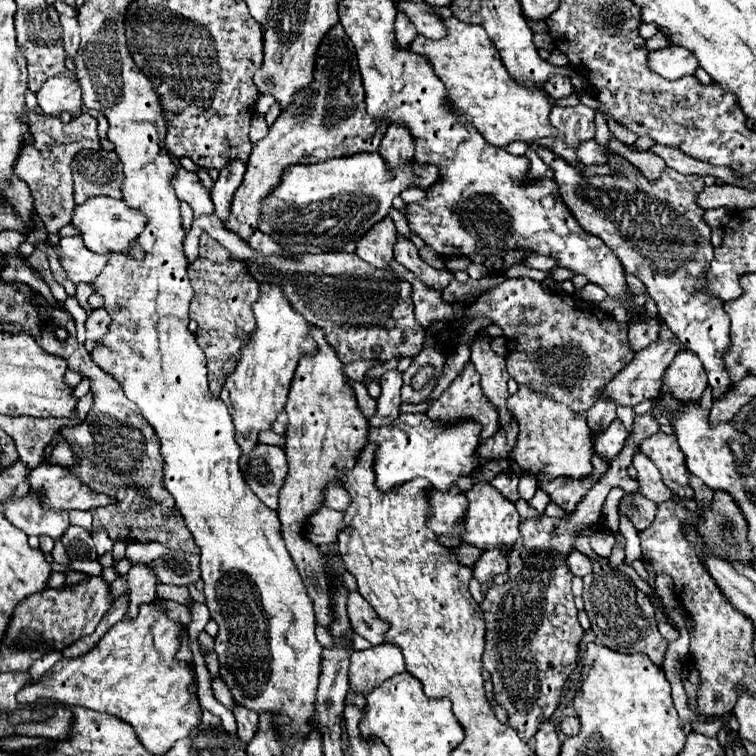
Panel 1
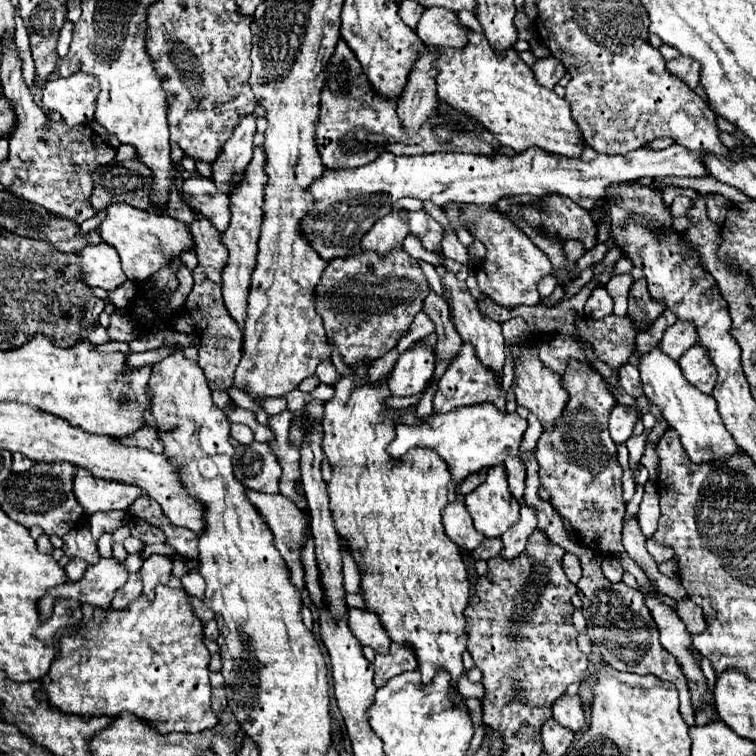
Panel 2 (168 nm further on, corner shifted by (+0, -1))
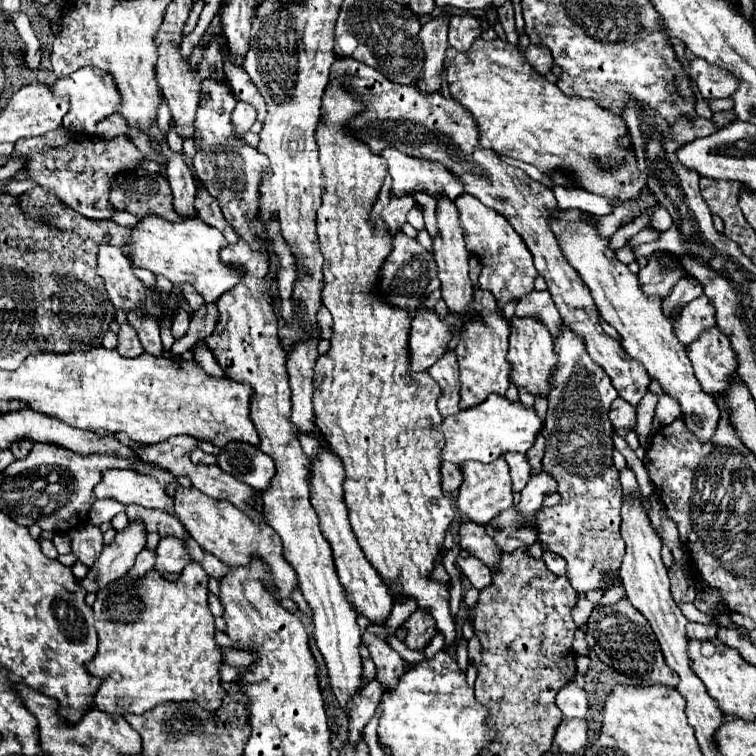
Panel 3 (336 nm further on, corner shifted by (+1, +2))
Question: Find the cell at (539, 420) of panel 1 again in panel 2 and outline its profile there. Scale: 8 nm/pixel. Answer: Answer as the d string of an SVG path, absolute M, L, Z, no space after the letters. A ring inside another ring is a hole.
M523 345L521 347L521 357L515 363L515 379L513 379L511 389L515 393L517 405L529 409L529 413L533 413L541 421L545 431L555 427L555 421L563 415L563 409L567 407L567 401L569 401L569 393L561 387L561 377L557 373L549 371L537 359L537 351L535 351L533 345Z

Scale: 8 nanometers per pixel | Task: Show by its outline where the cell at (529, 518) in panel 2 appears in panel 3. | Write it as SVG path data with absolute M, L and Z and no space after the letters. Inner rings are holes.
M542 468L540 472L536 472L536 474L530 476L530 482L528 482L526 488L522 490L522 500L520 500L520 504L516 504L524 522L528 522L528 520L536 514L536 510L542 508L544 498L546 498L548 494L554 494L554 492L558 490L556 486L558 486L556 480L554 480L552 474L548 474L544 468Z

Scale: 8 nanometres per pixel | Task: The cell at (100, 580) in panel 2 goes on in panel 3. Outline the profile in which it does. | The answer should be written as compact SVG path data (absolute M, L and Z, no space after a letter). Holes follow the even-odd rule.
M142 520L128 522L128 526L120 532L116 532L114 540L104 546L102 554L90 568L88 576L82 580L82 586L88 592L98 592L100 588L108 586L110 582L118 580L122 574L126 574L138 556L140 550L146 546L146 528Z

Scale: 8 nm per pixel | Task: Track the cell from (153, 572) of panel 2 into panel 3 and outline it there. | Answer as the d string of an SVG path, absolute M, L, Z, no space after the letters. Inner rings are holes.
M166 536L160 540L156 548L156 570L158 572L182 572L182 568L190 562L190 554L186 552L184 540Z

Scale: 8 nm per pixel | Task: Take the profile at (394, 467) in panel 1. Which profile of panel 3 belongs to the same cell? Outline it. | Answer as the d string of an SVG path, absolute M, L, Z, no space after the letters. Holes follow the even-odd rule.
M490 394L486 402L460 410L458 414L444 418L444 422L434 428L446 438L446 460L460 464L466 460L494 462L506 452L528 452L544 424L534 408L526 408L522 402L512 402L506 396Z

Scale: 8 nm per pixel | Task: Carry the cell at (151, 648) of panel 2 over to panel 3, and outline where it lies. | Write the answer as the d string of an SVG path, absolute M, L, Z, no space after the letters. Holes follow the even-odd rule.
M188 564L178 580L166 580L158 570L148 570L144 576L130 578L128 582L116 580L104 590L98 590L94 612L96 616L96 630L98 630L98 654L88 664L88 670L102 678L102 686L94 698L94 704L102 712L110 714L144 714L146 710L154 708L160 702L184 702L184 700L198 700L206 710L214 712L220 708L224 690L220 680L220 666L224 662L222 648L214 640L216 626L214 616L208 606L208 572L198 564ZM118 672L122 680L112 680L110 674Z

